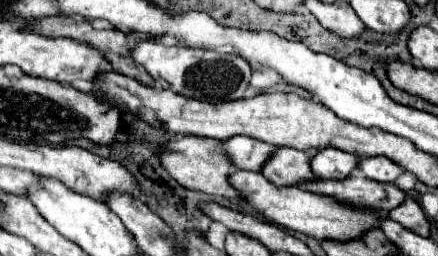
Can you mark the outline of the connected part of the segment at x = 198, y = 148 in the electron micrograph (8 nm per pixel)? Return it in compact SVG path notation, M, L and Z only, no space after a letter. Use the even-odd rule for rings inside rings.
M176 135L164 141L160 151L160 163L166 169L168 175L172 175L182 187L202 191L208 195L222 195L230 201L238 201L236 189L228 183L228 175L232 171L232 165L228 163L222 143L218 139L204 139L204 137L188 137L188 135Z

